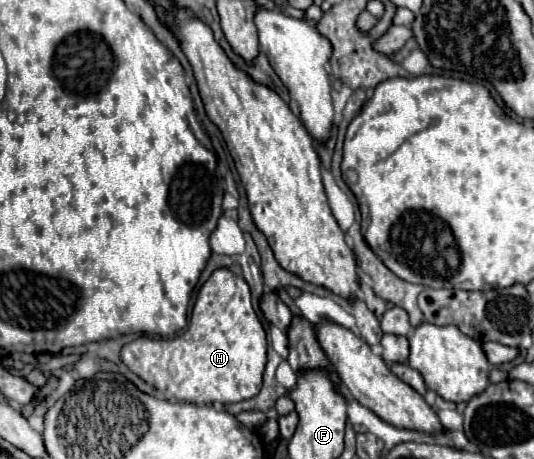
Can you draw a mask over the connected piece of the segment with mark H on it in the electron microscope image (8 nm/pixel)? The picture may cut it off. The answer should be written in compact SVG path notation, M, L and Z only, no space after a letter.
M222 267L216 269L200 287L196 303L192 307L190 325L184 333L170 339L138 337L122 347L120 357L132 373L150 383L164 399L176 397L194 405L208 405L214 401L238 403L256 397L262 387L262 373L266 365L266 333L262 323L258 321L258 315L252 309L248 283L240 275L234 275L230 269Z

